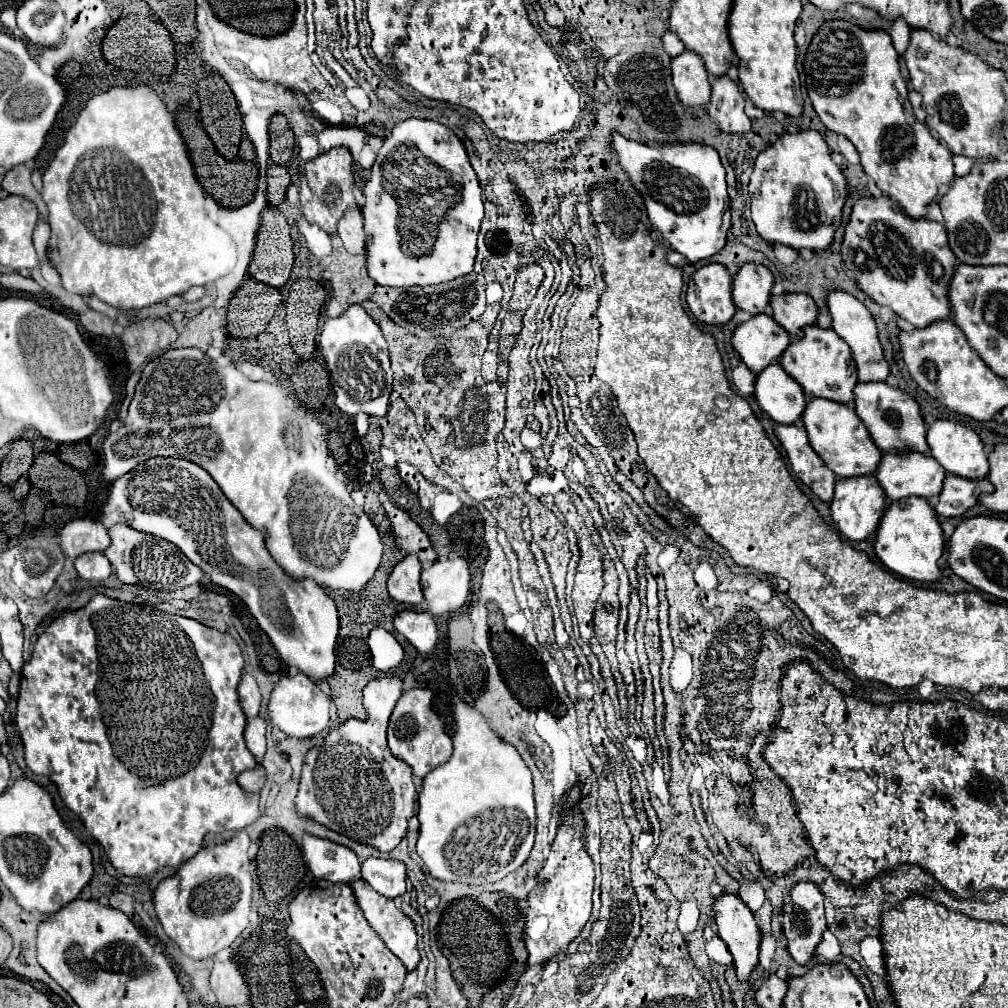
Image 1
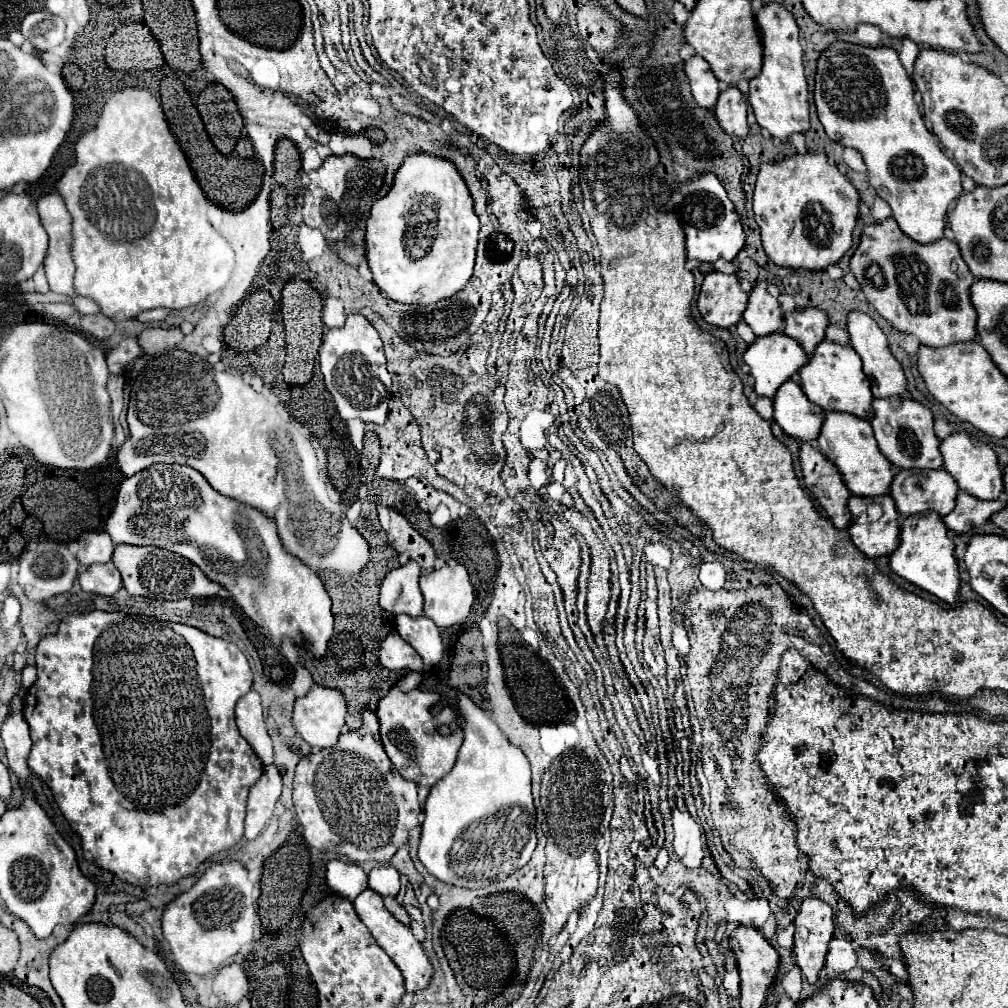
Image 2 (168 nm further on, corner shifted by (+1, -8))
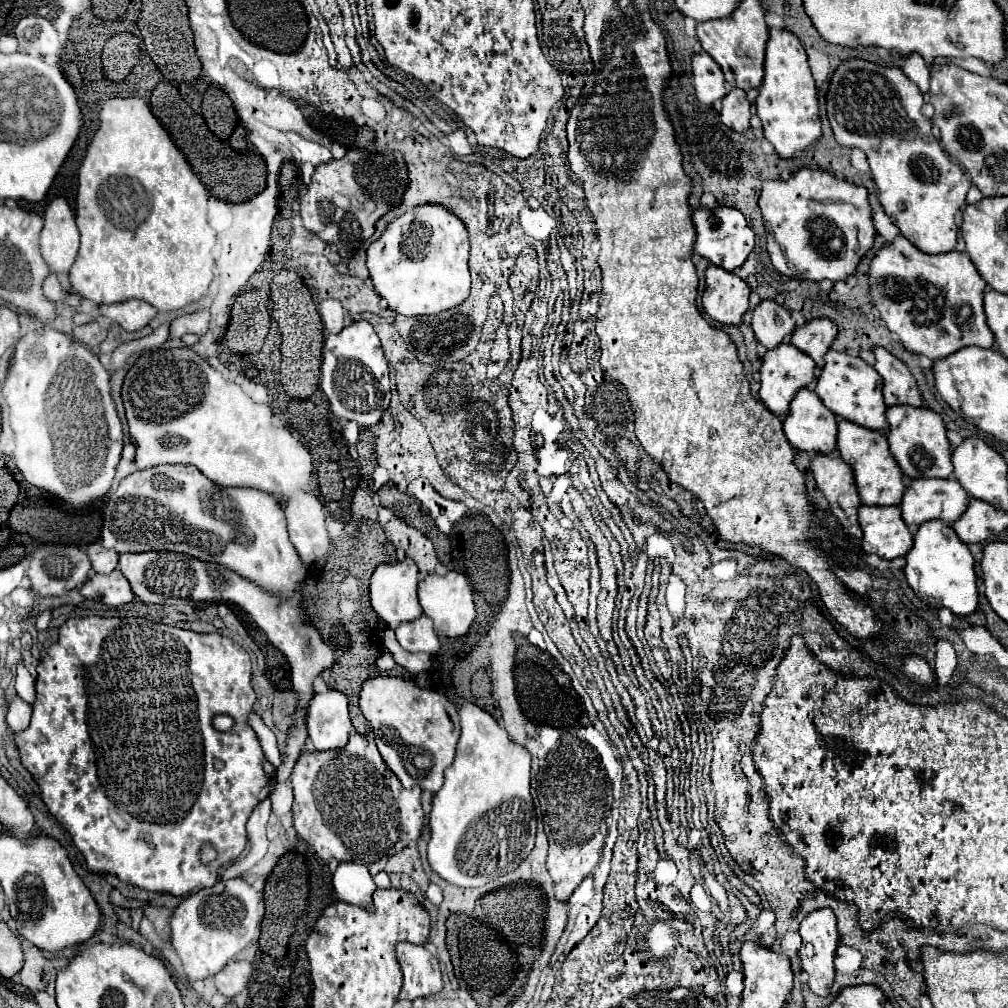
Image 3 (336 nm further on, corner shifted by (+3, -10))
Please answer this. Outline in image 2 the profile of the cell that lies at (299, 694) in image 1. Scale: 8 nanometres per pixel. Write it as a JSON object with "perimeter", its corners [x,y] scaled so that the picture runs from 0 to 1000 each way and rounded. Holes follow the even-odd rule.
{"perimeter":[[[312,681],[304,690],[294,692],[290,720],[310,742],[327,742],[341,720],[343,696],[335,685]]]}

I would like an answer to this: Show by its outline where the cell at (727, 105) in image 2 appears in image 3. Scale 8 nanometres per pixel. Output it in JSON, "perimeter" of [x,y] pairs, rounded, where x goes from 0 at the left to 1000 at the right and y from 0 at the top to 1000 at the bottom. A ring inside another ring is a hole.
{"perimeter":[[[726,87],[716,97],[714,117],[728,131],[740,131],[744,127],[744,105],[746,103],[742,101],[740,91],[734,87]]]}

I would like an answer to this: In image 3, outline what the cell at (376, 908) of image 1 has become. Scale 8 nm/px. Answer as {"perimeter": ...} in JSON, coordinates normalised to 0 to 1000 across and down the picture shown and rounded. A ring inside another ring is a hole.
{"perimeter":[[[399,935],[395,937],[395,954],[401,964],[401,978],[395,992],[413,992],[417,988],[431,988],[438,982],[438,964],[431,946],[421,938]]]}

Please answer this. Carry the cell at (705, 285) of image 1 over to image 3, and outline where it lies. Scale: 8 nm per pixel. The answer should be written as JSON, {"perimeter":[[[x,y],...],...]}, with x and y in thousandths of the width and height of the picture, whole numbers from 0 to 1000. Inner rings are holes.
{"perimeter":[[[704,262],[700,268],[700,288],[696,292],[696,302],[702,313],[716,321],[734,321],[742,304],[744,284],[714,264]]]}

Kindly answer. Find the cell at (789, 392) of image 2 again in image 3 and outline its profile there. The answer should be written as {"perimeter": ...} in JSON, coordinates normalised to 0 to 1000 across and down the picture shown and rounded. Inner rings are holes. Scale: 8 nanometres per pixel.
{"perimeter":[[[798,385],[784,401],[784,411],[778,417],[778,429],[784,440],[796,448],[823,450],[829,446],[831,417],[827,409],[815,401],[810,389]]]}

